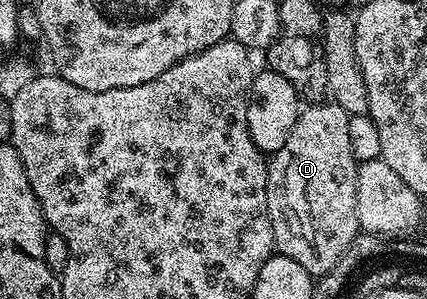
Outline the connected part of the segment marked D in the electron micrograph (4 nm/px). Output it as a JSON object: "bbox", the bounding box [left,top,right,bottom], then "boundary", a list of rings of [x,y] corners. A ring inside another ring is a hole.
{"bbox":[267,100,359,276],"boundary":[[[332,100],[306,105],[295,120],[295,128],[291,128],[291,136],[287,136],[287,144],[283,144],[283,148],[279,148],[267,162],[267,216],[271,220],[276,253],[295,260],[295,264],[303,264],[307,273],[314,276],[332,268],[359,232],[355,212],[359,163],[351,152],[348,123],[349,114]]]}

